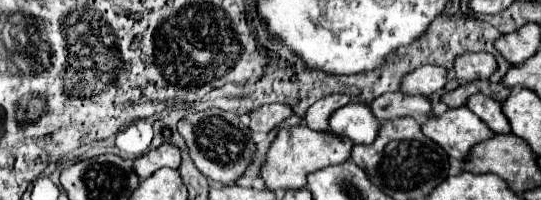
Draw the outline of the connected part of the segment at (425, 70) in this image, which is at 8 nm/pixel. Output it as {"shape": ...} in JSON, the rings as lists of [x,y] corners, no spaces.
{"shape":[[[422,65],[406,73],[400,81],[404,95],[430,95],[446,85],[446,69],[434,65]]]}

